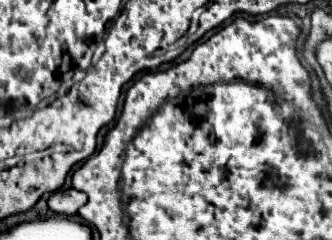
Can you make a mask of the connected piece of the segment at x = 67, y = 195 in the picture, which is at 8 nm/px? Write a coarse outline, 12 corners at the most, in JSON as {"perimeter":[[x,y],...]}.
{"perimeter":[[75,188],[59,190],[49,198],[57,214],[75,216],[87,194]]}

